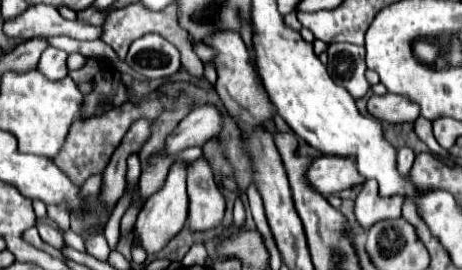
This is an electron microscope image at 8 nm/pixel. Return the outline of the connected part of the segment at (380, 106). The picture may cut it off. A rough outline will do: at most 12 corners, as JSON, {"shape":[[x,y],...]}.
{"shape":[[396,94],[370,96],[372,118],[414,122],[418,106]]}

